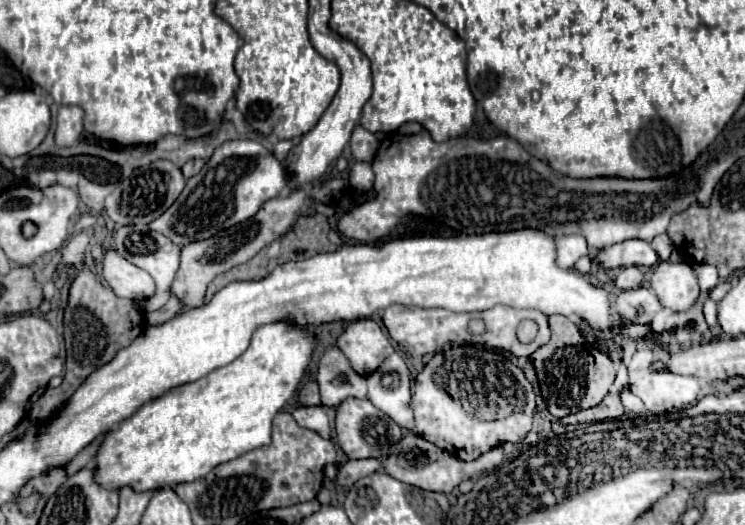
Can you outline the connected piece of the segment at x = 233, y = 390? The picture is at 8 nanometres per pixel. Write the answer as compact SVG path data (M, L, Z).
M270 323L260 327L254 333L250 347L234 359L234 363L214 369L210 375L188 383L186 387L178 387L178 391L170 391L170 395L162 395L162 399L154 399L154 403L146 403L146 407L140 407L130 419L112 429L94 455L94 481L110 491L130 487L136 493L176 487L180 483L192 483L206 477L220 463L268 445L272 419L294 395L310 365L312 349L314 335L306 333L302 327L294 327L290 323Z

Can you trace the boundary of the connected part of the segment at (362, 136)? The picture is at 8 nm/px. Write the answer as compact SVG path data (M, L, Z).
M356 125L354 133L352 133L352 139L350 139L350 147L352 147L352 155L356 161L366 161L366 163L372 163L376 153L378 153L378 139L374 137L374 133L362 129L360 125Z

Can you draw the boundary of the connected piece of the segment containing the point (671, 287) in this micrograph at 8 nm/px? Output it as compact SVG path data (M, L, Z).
M658 263L650 285L660 303L676 313L694 305L694 271L688 263Z

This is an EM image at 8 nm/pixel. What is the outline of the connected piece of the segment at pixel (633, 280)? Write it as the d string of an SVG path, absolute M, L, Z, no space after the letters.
M626 267L626 269L620 269L614 285L618 289L638 289L640 285L644 283L644 273L638 269L638 267Z

